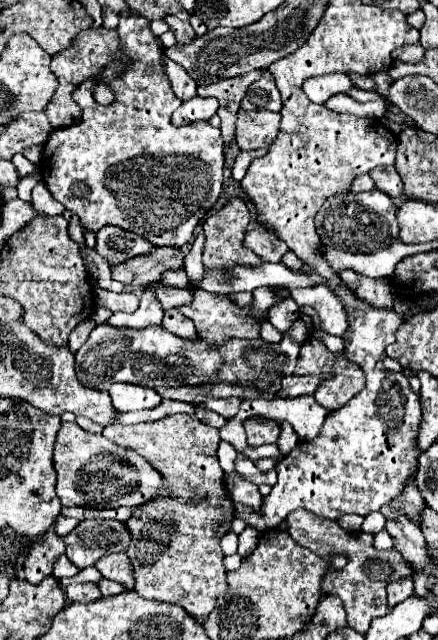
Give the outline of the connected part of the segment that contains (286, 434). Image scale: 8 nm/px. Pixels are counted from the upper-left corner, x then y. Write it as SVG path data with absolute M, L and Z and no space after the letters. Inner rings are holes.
M280 420L278 424L280 424L280 436L278 436L278 440L276 440L276 446L278 446L278 450L280 450L282 456L288 456L288 452L290 452L292 448L296 448L300 439L296 436L296 432L290 425L290 422Z

